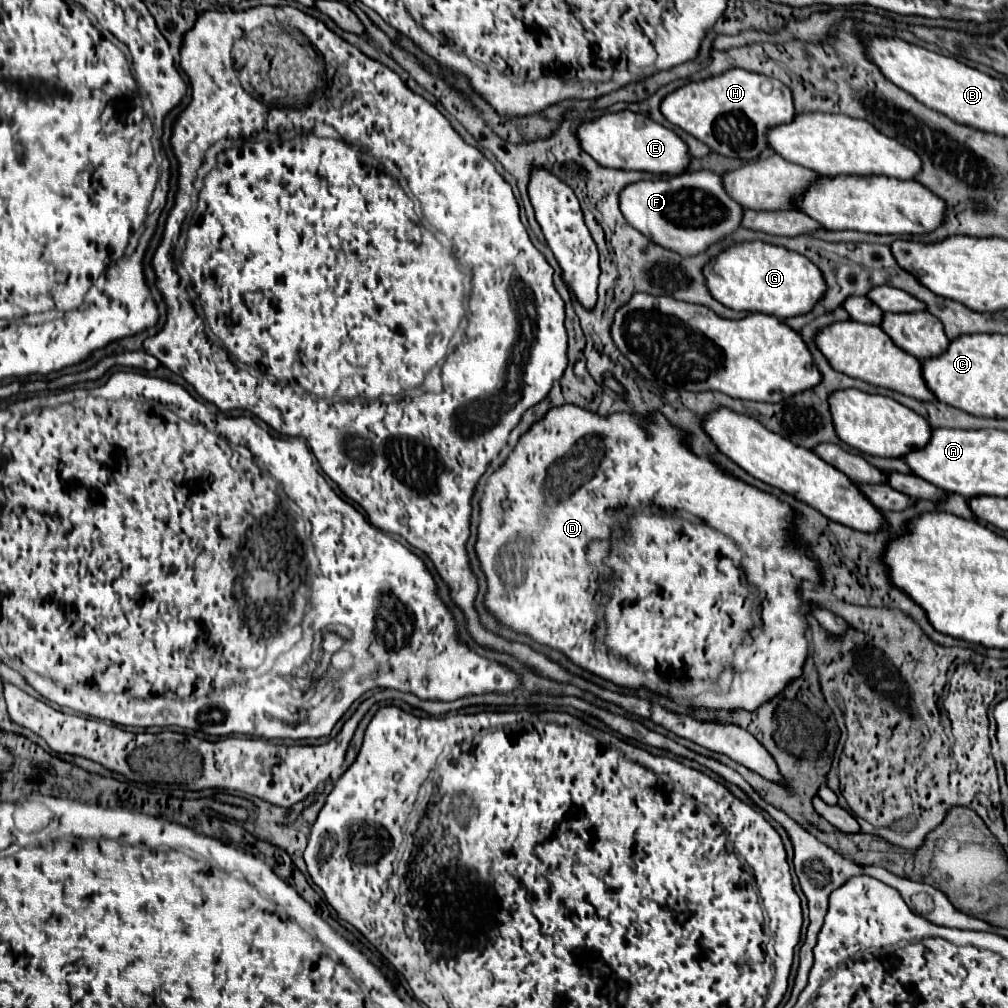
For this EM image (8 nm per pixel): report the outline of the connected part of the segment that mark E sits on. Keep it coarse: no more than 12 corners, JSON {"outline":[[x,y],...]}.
{"outline":[[629,110],[575,136],[607,168],[681,174],[687,144]]}

